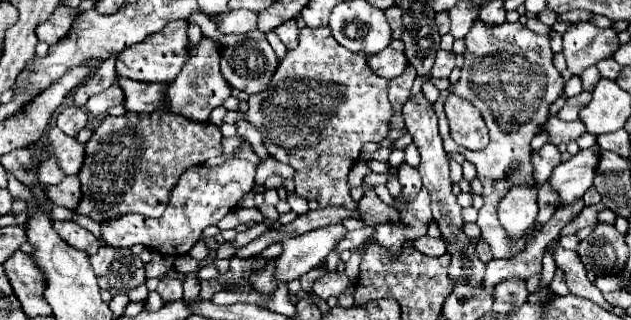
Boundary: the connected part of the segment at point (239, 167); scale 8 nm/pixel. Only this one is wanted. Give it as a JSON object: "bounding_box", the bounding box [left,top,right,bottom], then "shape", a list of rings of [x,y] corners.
{"bounding_box":[100,157,256,257],"shape":[[[230,157],[226,163],[218,167],[206,167],[206,165],[190,167],[188,173],[184,173],[178,185],[174,187],[168,209],[160,219],[150,219],[144,215],[124,215],[120,219],[102,223],[100,227],[102,237],[112,247],[132,247],[140,243],[148,249],[156,249],[166,257],[186,255],[208,225],[218,225],[218,221],[228,211],[236,209],[238,201],[252,191],[254,173],[256,165],[240,157]]]}

